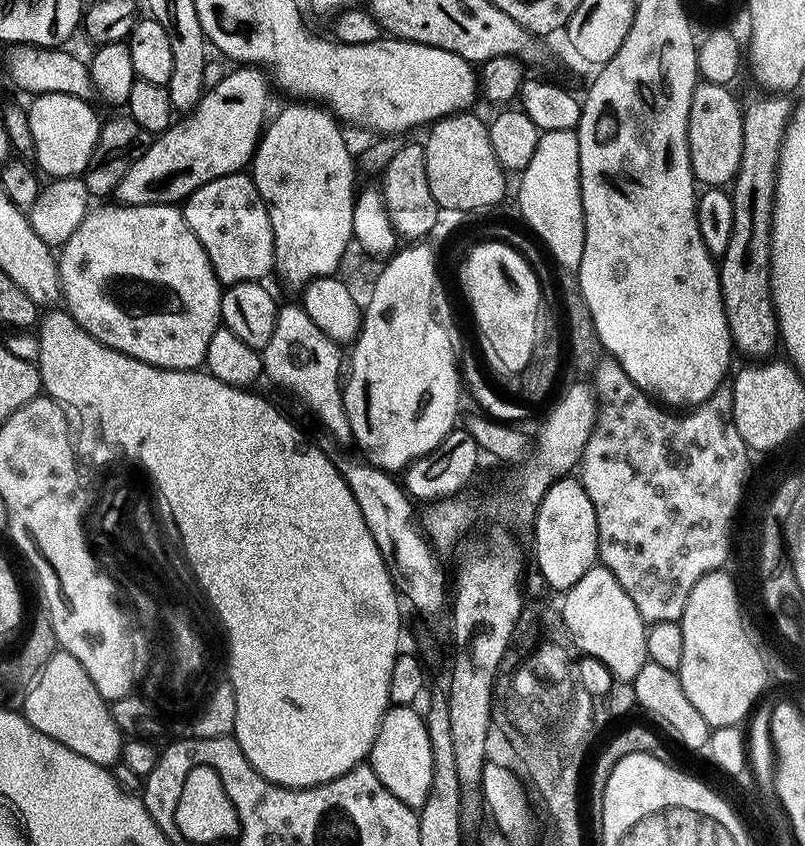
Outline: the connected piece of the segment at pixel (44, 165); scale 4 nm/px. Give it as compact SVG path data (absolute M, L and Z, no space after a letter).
M46 94L35 97L31 102L33 104L27 109L27 114L37 151L35 163L41 168L39 171L48 178L80 176L98 142L101 117L96 117L89 101L79 100L70 94Z

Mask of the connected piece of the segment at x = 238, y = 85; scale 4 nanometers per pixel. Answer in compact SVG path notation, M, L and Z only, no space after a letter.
M236 66L233 67L233 69L233 72L226 73L213 88L211 85L211 87L205 91L193 111L187 113L183 118L177 119L172 127L167 128L165 132L159 133L159 135L149 143L147 150L142 154L142 158L138 158L138 162L134 162L134 166L130 166L130 170L126 170L126 178L122 178L122 182L118 182L114 193L116 204L129 204L130 206L146 206L147 204L179 205L181 202L187 200L191 192L198 190L198 186L202 186L214 178L222 178L226 174L245 171L245 169L251 165L257 144L260 143L261 135L266 127L266 117L264 118L264 115L268 112L268 88L270 89L270 80L269 77L256 66Z

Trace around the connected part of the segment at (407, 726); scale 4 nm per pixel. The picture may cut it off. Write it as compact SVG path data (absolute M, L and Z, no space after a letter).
M395 705L384 713L372 743L370 766L374 774L378 774L378 782L382 782L394 798L406 802L406 806L419 809L426 802L431 788L432 758L425 717L415 710L409 705Z

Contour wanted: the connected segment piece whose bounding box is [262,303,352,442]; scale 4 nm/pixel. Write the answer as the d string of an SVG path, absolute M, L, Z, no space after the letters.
M299 303L288 304L276 313L276 325L269 344L262 351L263 375L269 376L280 388L293 392L336 440L352 440L350 422L344 409L342 372L340 376L341 345L310 322L310 314Z

